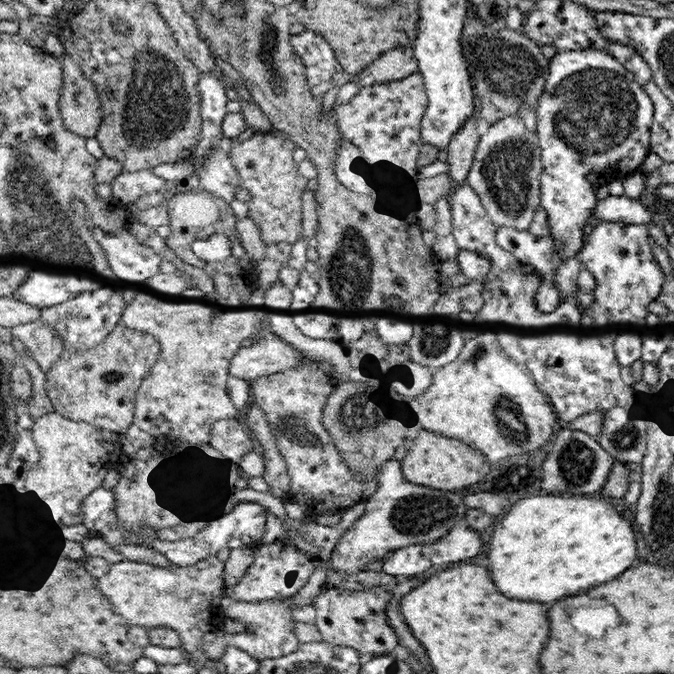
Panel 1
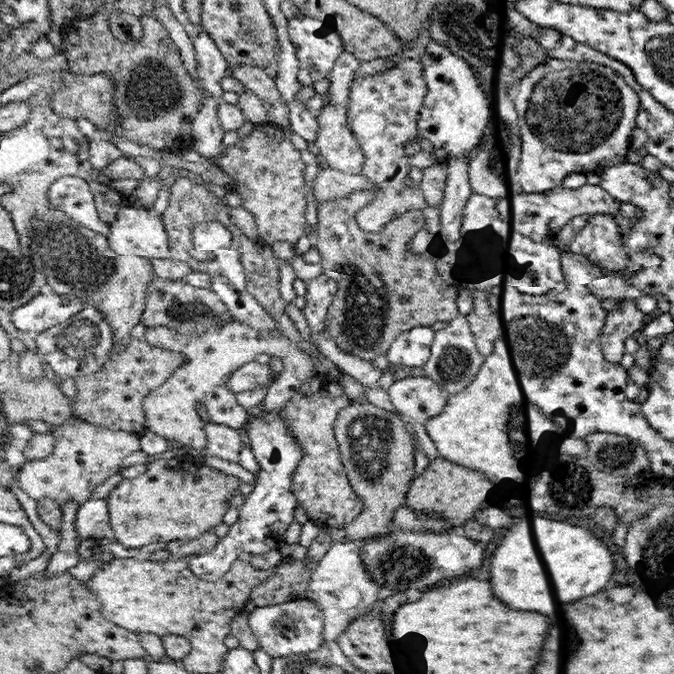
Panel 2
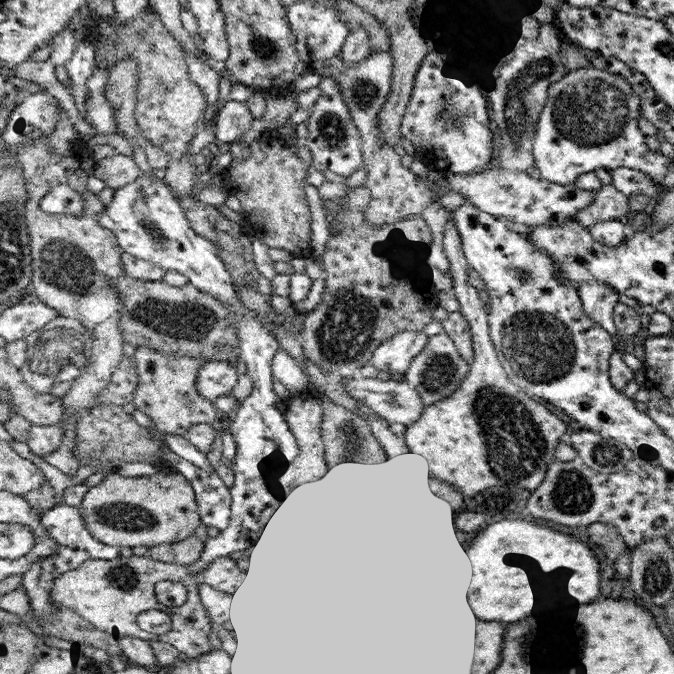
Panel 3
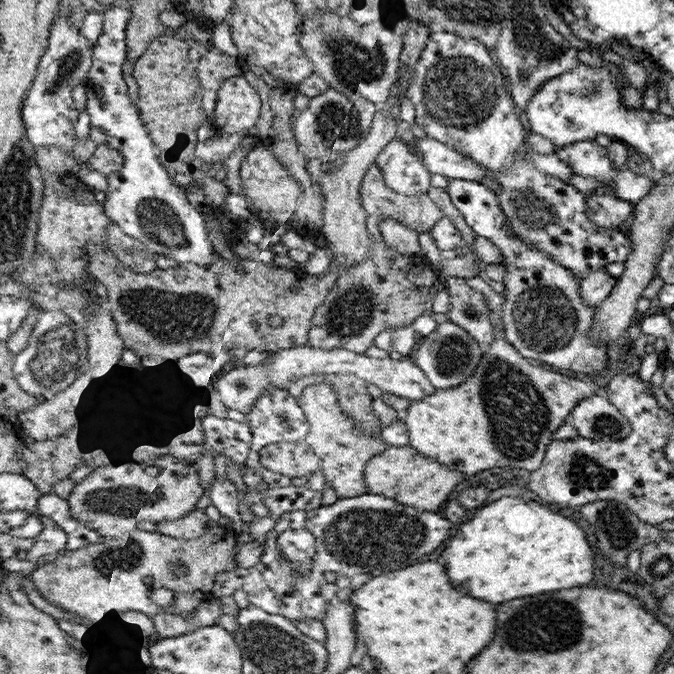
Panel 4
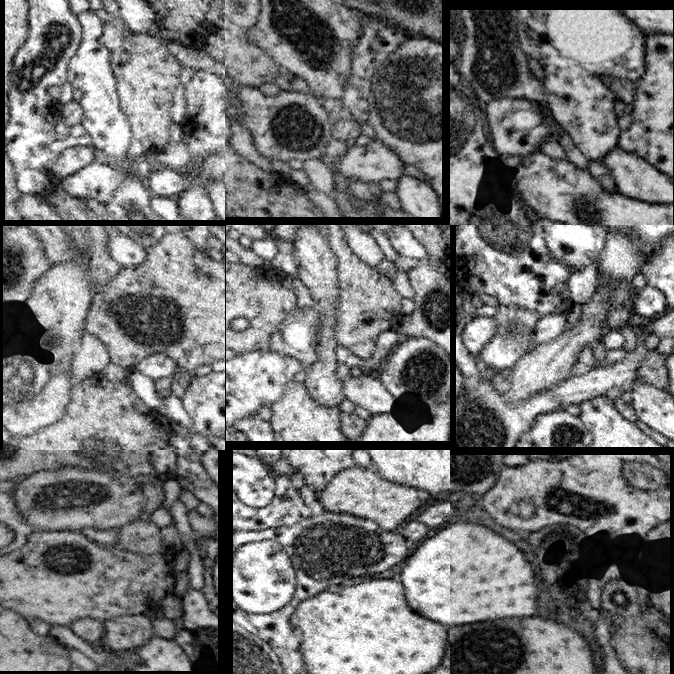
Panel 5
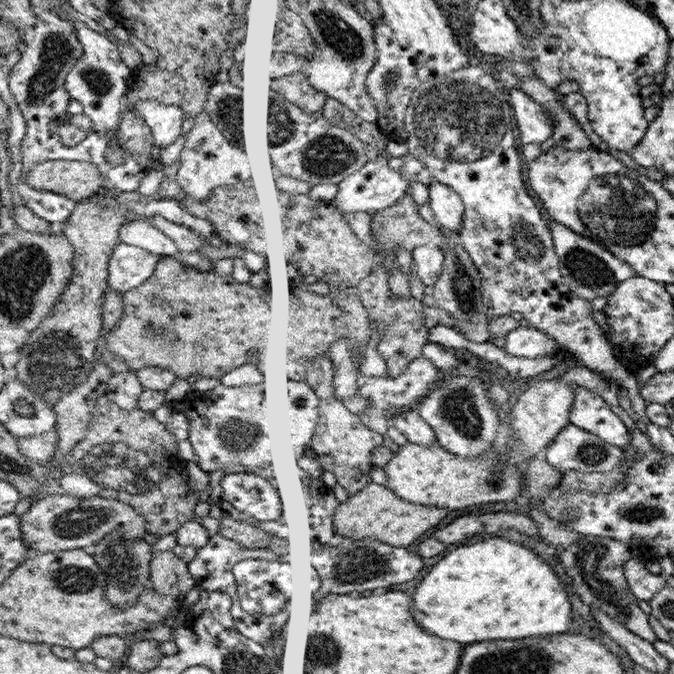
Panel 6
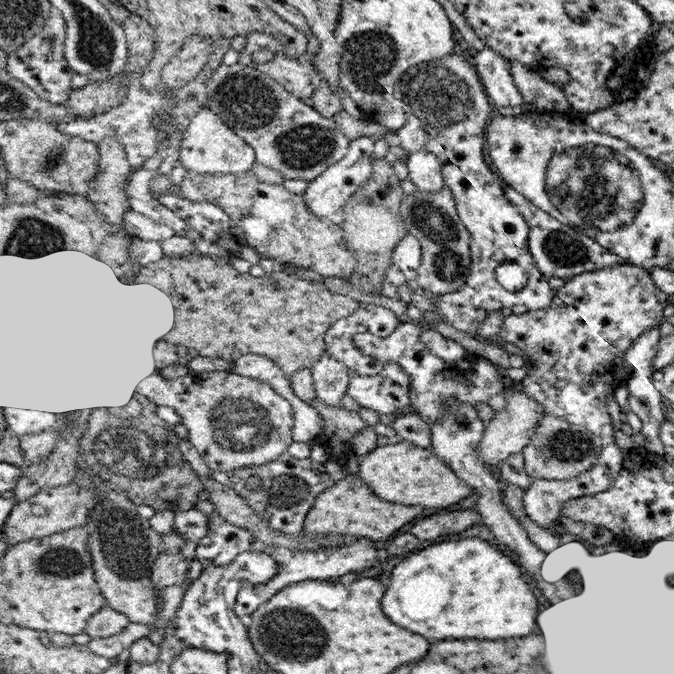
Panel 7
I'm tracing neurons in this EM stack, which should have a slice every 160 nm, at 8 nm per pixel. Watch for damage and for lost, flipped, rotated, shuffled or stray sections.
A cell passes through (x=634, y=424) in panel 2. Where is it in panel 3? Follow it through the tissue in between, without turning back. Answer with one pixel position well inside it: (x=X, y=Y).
(x=552, y=350)

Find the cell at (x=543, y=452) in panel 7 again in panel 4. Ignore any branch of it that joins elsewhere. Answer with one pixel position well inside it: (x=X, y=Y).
(x=597, y=419)

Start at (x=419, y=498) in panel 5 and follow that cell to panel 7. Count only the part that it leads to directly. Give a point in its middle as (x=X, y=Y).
(x=349, y=507)

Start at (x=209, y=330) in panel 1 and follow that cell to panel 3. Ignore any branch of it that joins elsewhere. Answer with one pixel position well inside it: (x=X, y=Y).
(x=168, y=392)

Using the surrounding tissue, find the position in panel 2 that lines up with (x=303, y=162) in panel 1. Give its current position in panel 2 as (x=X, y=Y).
(x=303, y=152)

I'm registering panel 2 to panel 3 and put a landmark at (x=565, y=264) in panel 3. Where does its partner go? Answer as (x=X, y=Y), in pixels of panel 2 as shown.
(x=546, y=265)

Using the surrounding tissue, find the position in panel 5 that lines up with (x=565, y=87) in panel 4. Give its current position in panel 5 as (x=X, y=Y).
(x=532, y=112)

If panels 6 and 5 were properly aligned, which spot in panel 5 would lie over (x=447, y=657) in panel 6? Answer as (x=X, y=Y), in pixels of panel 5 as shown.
(x=418, y=645)

